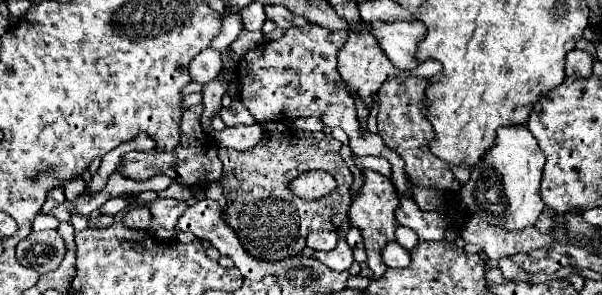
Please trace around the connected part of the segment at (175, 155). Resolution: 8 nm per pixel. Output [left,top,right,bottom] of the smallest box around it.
[122,105,222,185]

